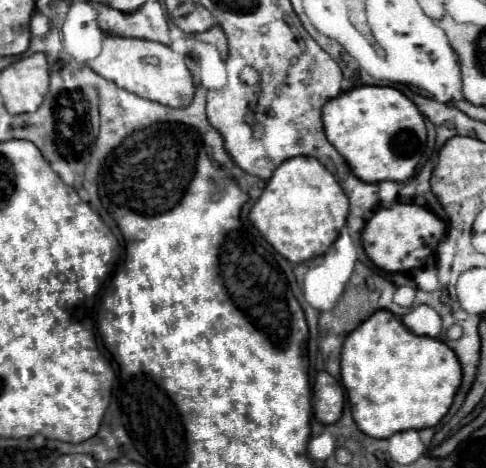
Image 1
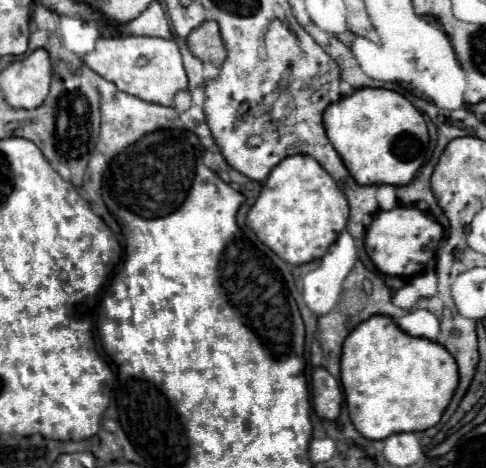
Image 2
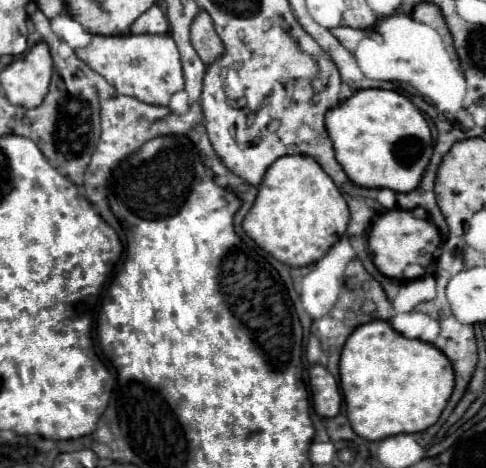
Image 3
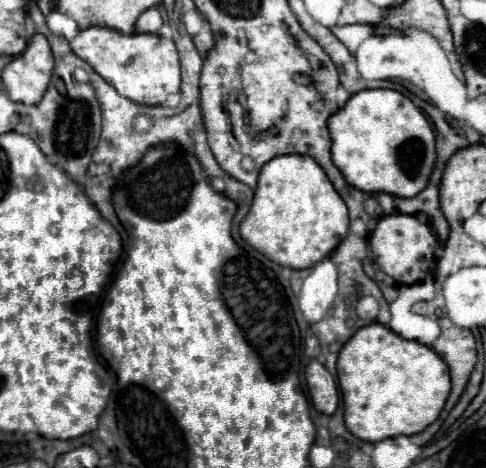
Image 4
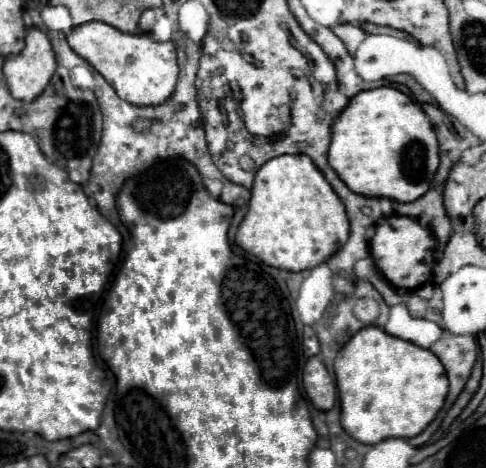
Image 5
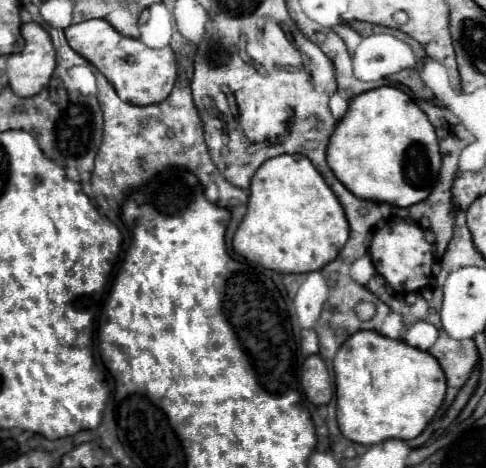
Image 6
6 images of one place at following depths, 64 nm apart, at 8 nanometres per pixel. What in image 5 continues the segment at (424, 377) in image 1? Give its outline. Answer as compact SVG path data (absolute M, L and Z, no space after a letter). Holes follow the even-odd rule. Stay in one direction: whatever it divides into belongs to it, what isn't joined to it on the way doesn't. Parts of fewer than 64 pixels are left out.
M378 326L358 330L334 360L340 396L340 424L348 436L362 444L386 438L414 438L440 412L448 394L444 366L430 350L386 334Z

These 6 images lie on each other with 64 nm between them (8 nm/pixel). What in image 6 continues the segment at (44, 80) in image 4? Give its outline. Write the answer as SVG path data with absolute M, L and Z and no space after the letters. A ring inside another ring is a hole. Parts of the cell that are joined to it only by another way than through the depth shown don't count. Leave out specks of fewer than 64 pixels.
M26 22L20 30L26 46L22 52L6 58L6 68L14 94L28 98L48 84L56 67L56 55L48 32L38 22Z

